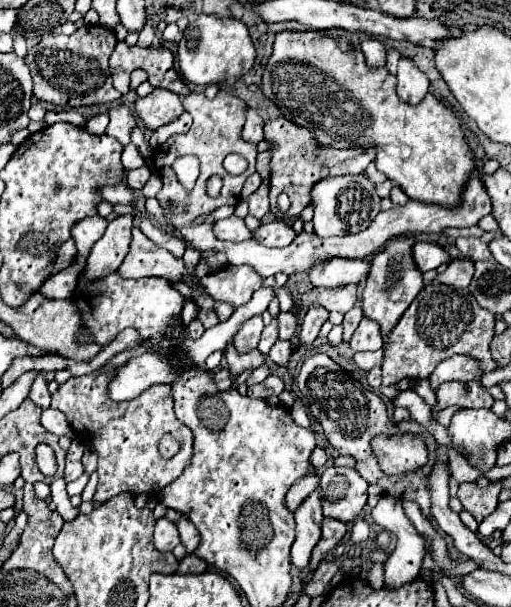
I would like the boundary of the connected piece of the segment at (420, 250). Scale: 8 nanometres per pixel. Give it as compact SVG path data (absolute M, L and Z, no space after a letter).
M414 243L412 259L420 271L436 269L442 263L450 263L450 255L436 243Z

